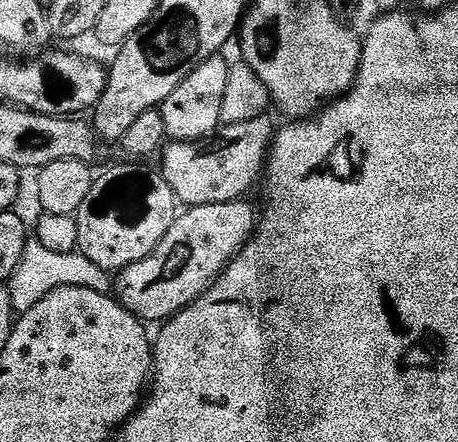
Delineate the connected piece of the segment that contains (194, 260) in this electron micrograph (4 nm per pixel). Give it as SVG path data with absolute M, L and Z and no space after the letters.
M248 200L187 207L176 217L170 232L162 236L150 256L130 264L115 275L116 301L145 324L167 322L212 287L228 263L252 237L257 221L257 207L255 210Z

